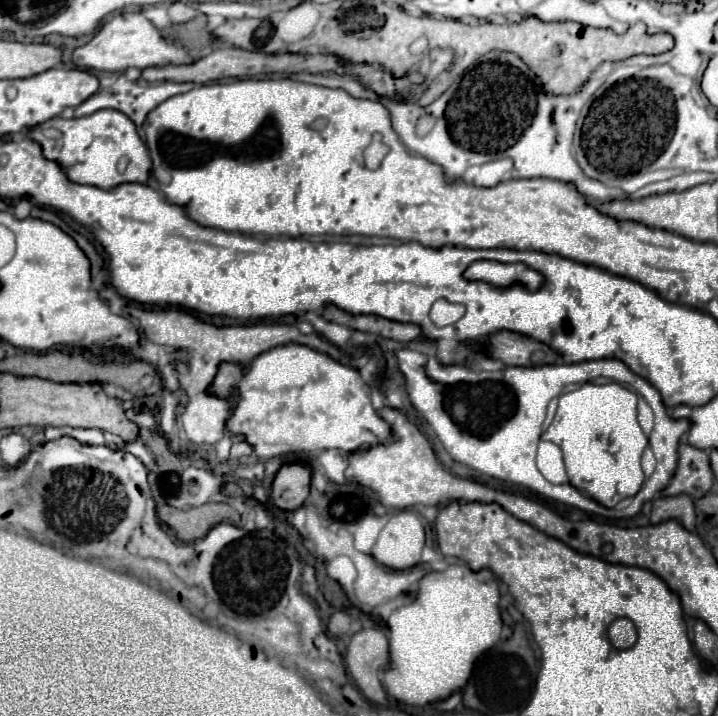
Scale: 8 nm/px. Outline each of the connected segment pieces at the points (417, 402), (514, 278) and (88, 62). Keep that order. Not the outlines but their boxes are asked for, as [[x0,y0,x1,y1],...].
[[395,348,689,518],[465,260,543,290],[73,12,193,72]]

